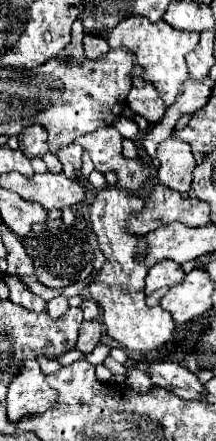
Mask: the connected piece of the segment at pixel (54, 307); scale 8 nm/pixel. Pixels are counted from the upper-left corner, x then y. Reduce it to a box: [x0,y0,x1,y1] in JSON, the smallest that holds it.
[48,295,68,319]

